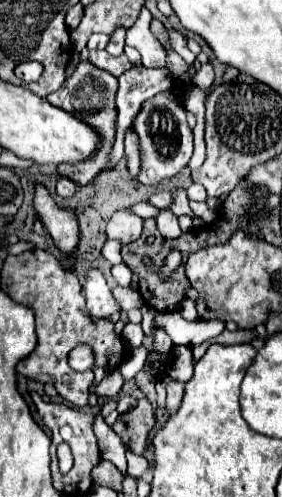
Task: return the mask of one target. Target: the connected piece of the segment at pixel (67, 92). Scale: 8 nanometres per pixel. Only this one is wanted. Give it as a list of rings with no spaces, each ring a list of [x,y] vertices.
[[[79,60],[77,68],[73,70],[73,74],[63,82],[63,86],[49,94],[47,100],[53,104],[53,106],[59,106],[63,108],[65,112],[73,114],[75,118],[79,118],[81,122],[85,122],[87,126],[91,126],[99,138],[101,138],[101,144],[95,152],[93,158],[85,160],[85,162],[75,162],[75,164],[61,164],[59,166],[59,174],[61,176],[67,176],[71,178],[73,182],[77,182],[79,186],[85,186],[89,184],[99,172],[103,172],[111,160],[111,150],[113,150],[113,142],[115,142],[115,130],[117,130],[117,106],[115,106],[115,94],[117,94],[117,78],[97,66],[93,66],[89,60]]]

